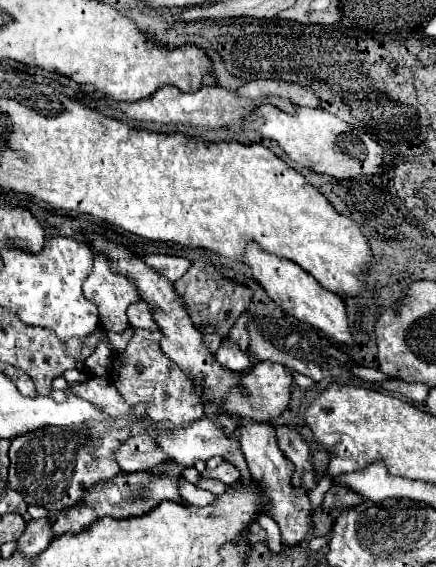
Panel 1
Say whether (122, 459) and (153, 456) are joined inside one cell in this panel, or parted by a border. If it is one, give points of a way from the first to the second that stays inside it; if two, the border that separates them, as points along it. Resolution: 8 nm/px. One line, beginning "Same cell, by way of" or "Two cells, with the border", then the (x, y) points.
Same cell, by way of (137, 458)

